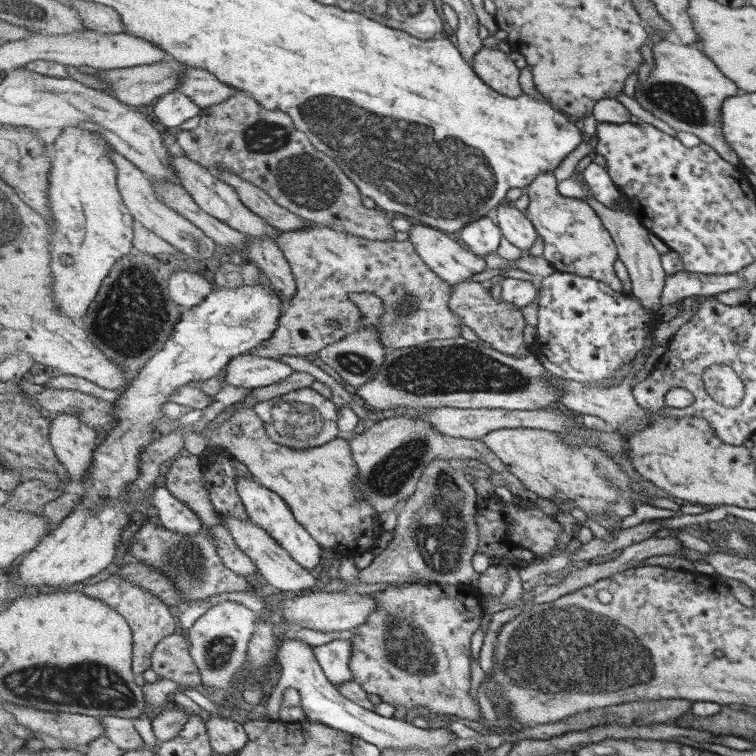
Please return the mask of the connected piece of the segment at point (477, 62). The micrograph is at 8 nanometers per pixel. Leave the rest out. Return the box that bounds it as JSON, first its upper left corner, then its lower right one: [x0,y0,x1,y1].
[472,46,524,98]

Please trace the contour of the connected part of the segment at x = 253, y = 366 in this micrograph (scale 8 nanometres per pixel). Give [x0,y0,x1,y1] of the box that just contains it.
[224,353,296,390]

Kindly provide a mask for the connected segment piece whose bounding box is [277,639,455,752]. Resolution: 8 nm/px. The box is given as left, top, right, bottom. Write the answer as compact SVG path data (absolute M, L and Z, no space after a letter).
M280 641L277 658L282 666L283 678L281 686L285 688L296 688L302 698L302 709L307 719L311 721L323 722L332 728L345 731L354 737L363 738L377 746L382 752L387 749L435 749L435 747L445 748L453 743L455 732L451 728L443 727L427 729L417 728L413 724L394 717L385 718L381 714L363 708L360 704L349 700L340 692L326 675L319 661L316 659L313 646L303 641Z

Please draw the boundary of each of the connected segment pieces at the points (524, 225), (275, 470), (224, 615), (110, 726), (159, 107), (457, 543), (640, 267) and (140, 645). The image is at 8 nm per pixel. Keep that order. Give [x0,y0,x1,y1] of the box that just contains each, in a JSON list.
[[493,205,538,253],[210,408,383,555],[187,601,258,690],[101,717,147,752],[153,90,202,134],[357,457,481,586],[585,194,668,313],[83,574,179,674]]

